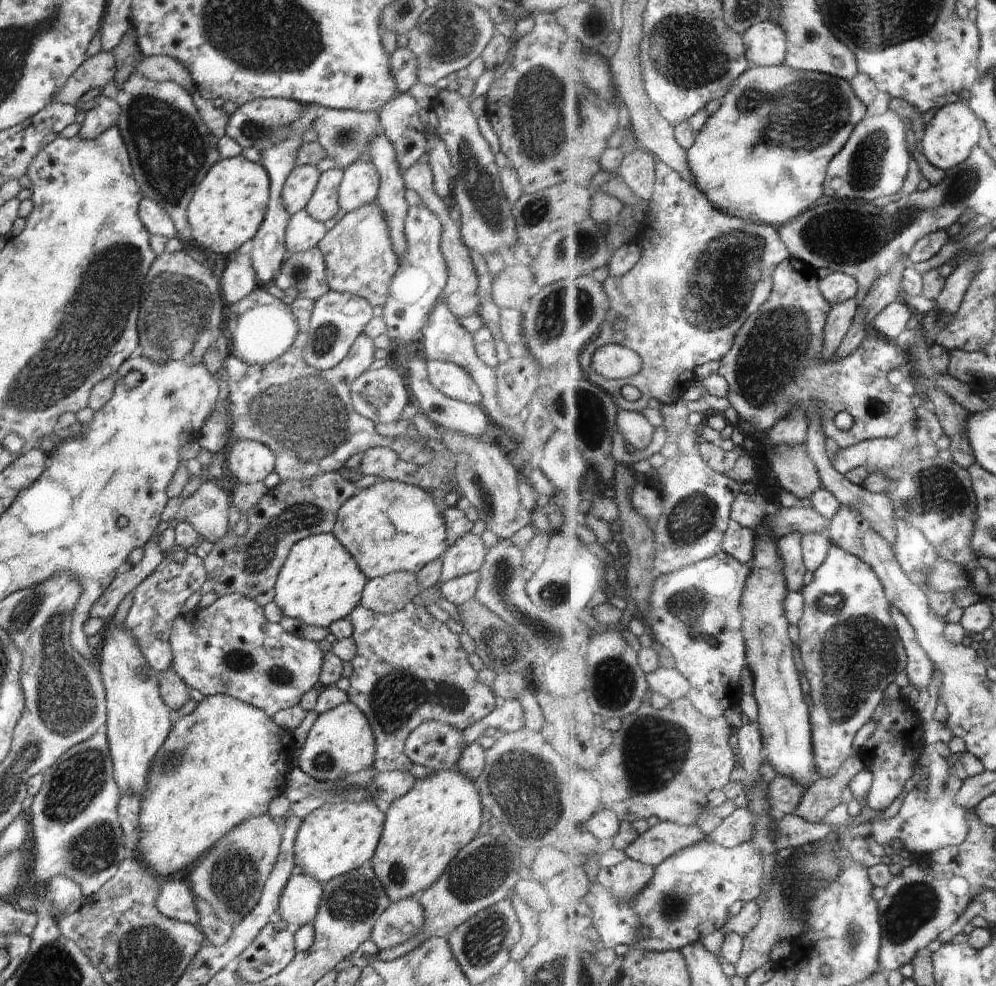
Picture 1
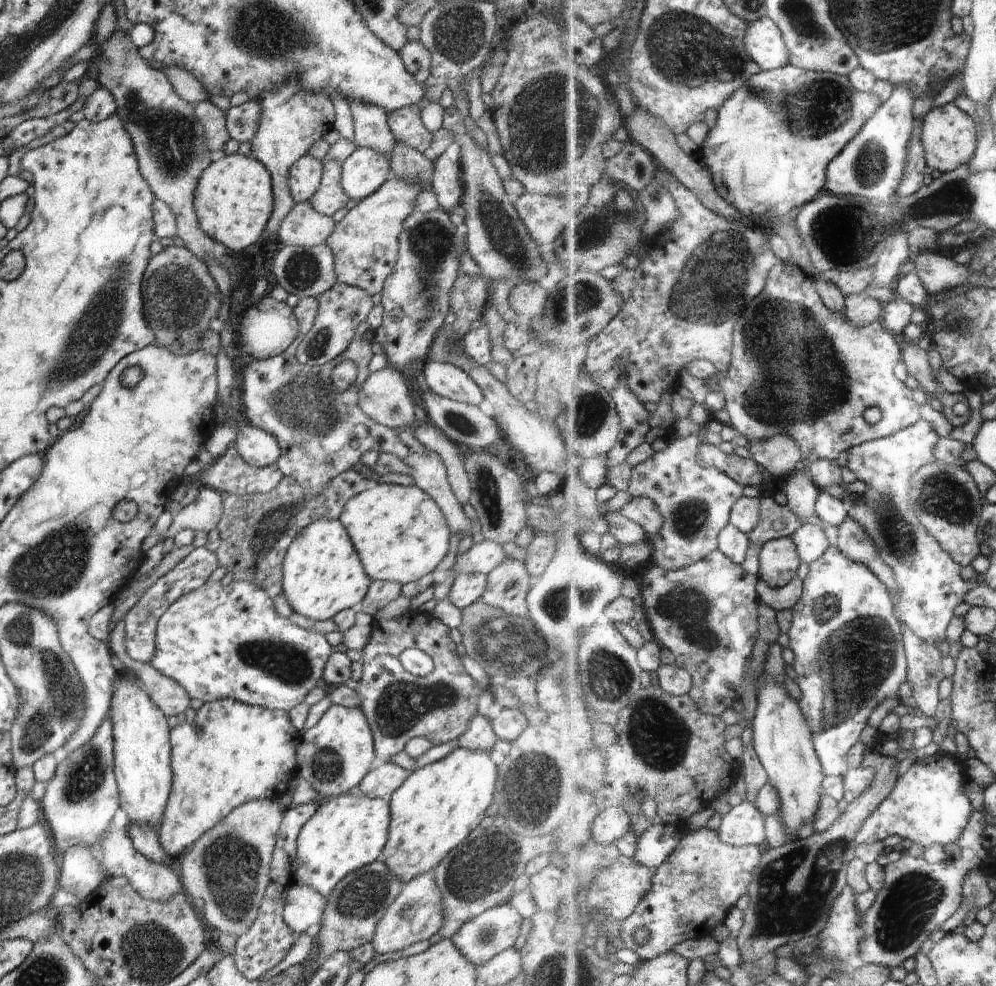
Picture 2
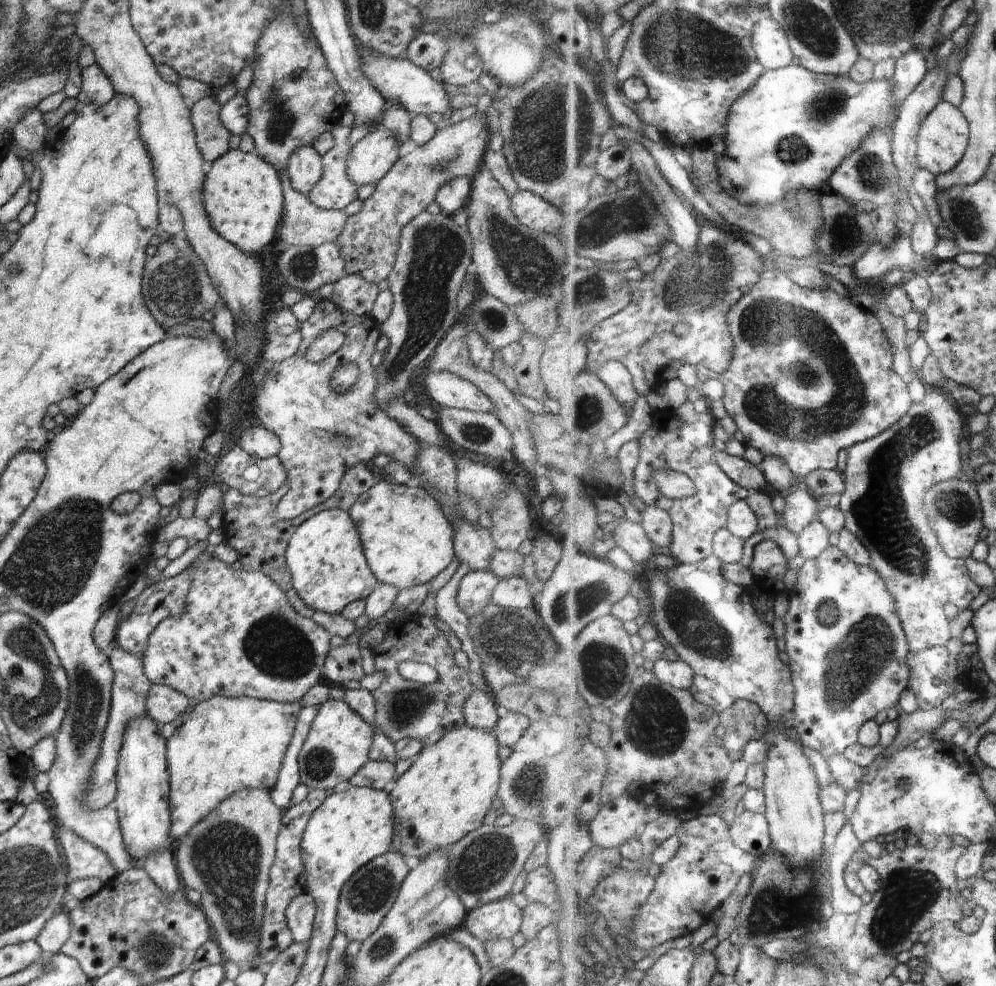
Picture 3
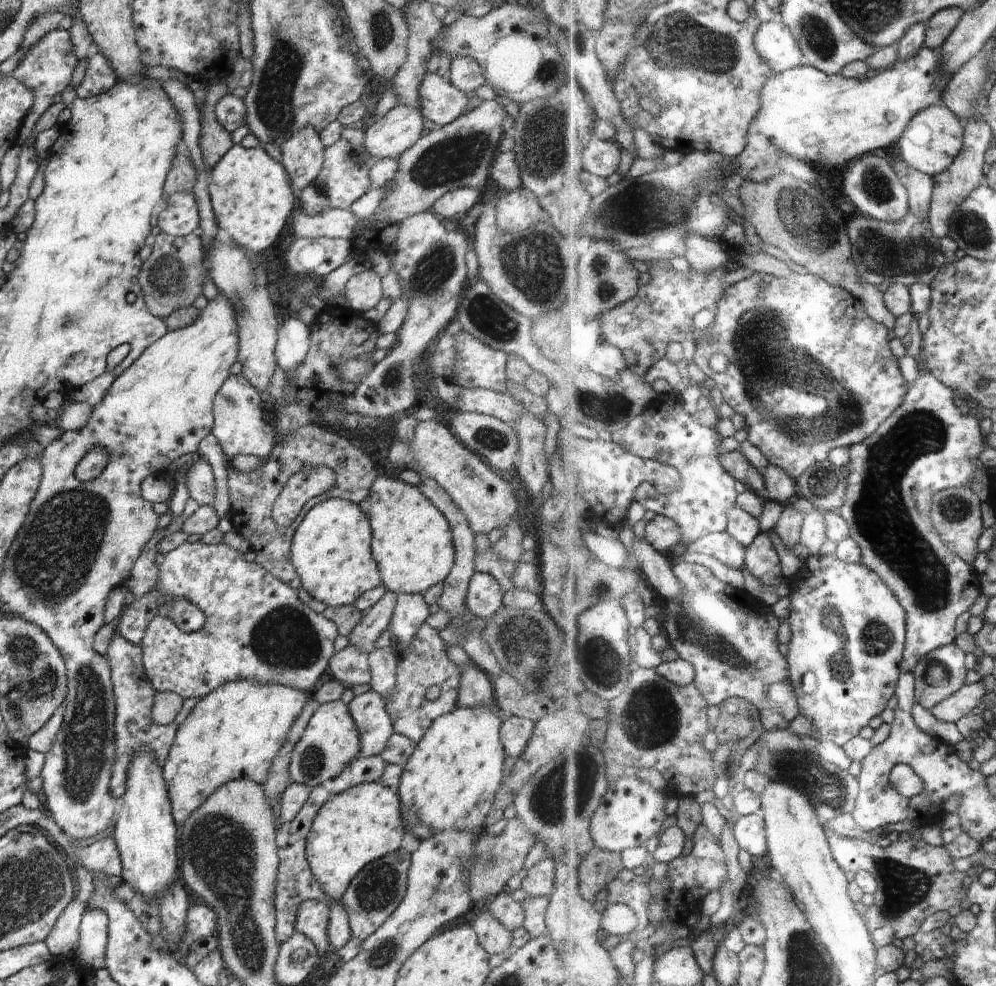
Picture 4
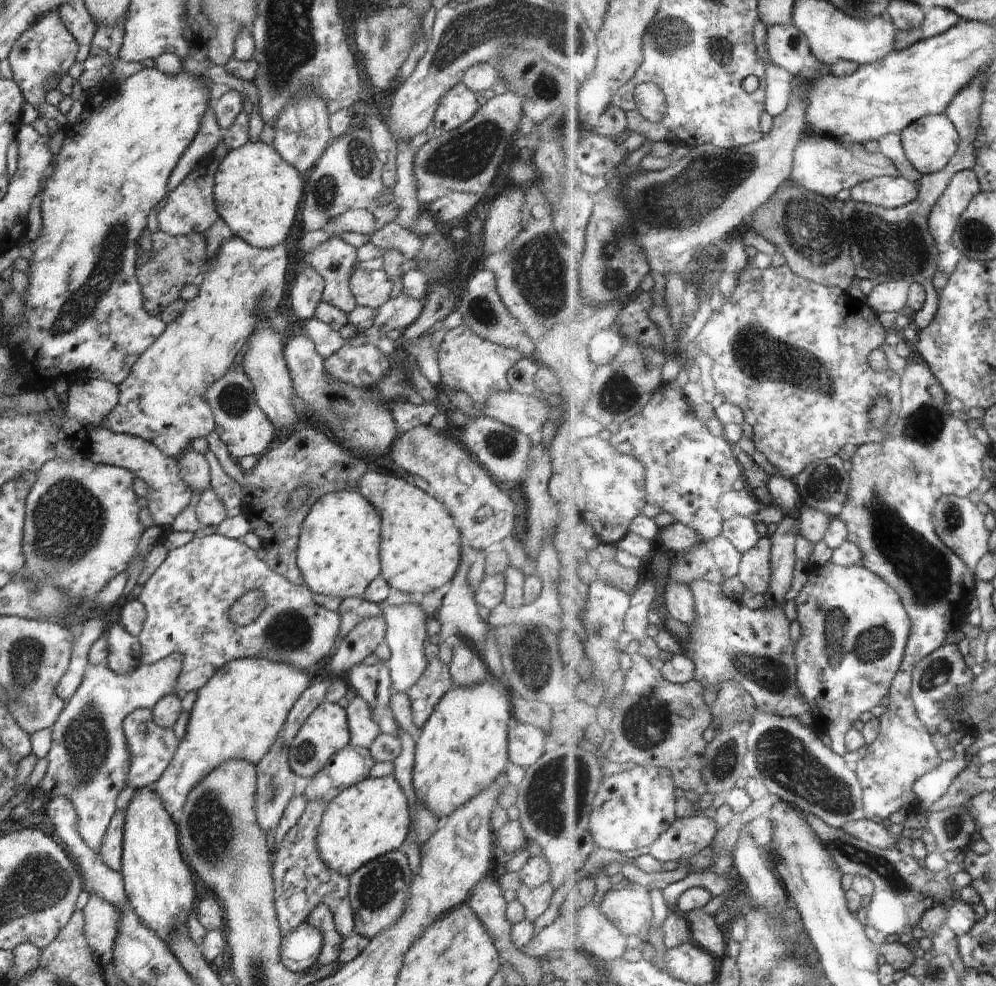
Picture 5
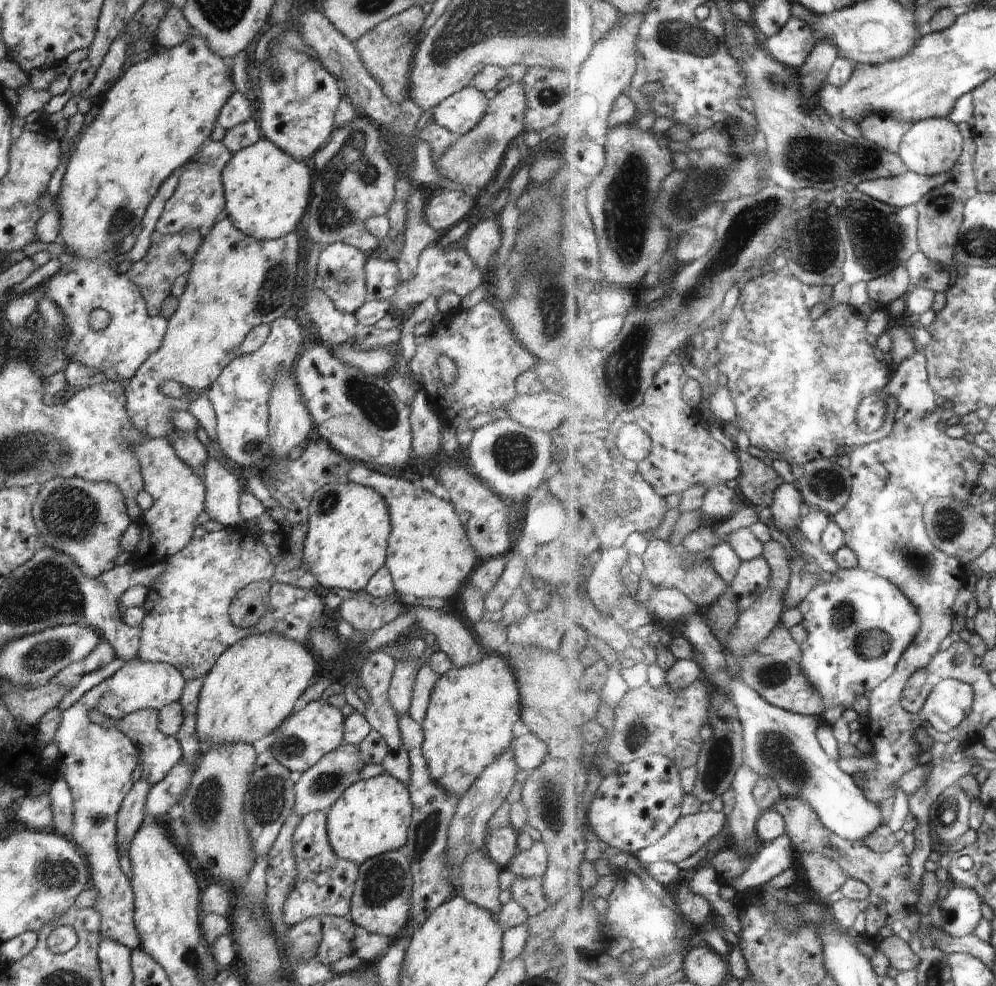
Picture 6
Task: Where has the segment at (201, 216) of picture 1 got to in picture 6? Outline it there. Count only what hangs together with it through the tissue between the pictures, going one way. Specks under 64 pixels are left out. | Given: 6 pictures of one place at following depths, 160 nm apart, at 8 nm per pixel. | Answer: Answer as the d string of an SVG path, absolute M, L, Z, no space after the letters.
M262 137L236 151L221 172L225 209L230 222L245 235L259 241L278 240L296 232L311 197L312 167L292 158Z

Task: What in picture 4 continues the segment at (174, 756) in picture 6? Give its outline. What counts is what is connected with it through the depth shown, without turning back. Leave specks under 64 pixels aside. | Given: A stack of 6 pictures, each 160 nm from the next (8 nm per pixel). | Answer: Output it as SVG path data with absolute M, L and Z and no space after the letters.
M116 634L107 648L106 658L111 668L116 713L114 721L116 758L112 765L109 788L112 796L117 799L125 793L127 768L137 750L144 747L151 750L155 754L156 762L162 766L169 755L178 726L174 723L157 725L151 717L153 696L156 690L144 672L143 654L140 645L132 644L122 635Z

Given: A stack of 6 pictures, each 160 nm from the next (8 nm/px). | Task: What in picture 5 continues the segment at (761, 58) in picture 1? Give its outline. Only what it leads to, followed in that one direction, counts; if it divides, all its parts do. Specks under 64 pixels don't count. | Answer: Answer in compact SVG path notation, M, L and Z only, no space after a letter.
M794 24L771 26L767 45L773 61L795 77L804 74L813 63L811 44Z

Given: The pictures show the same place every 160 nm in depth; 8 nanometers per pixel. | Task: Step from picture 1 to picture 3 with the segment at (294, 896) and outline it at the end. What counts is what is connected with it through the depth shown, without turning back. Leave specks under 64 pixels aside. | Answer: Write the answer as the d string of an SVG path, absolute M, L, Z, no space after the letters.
M301 892L291 900L291 904L285 910L285 915L294 943L310 940L315 910L314 899L308 892Z

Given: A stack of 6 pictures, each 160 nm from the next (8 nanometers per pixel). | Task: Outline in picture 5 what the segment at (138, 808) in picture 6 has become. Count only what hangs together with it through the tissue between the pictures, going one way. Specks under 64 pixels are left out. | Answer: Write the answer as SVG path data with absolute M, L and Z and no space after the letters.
M125 809L116 811L106 829L100 850L99 858L112 870L121 872L121 854L123 847L123 822Z

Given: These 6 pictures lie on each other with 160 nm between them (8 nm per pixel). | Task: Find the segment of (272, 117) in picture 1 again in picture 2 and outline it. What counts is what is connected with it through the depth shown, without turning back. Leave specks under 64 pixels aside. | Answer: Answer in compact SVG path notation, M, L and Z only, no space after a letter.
M249 100L237 107L231 107L225 114L225 123L231 139L239 143L250 142L256 136L263 108L256 100Z

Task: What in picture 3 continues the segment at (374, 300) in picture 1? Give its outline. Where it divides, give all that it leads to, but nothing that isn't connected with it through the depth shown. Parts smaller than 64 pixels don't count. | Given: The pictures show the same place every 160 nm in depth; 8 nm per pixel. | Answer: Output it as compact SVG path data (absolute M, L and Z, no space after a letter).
M480 92L474 100L477 105L475 116L437 130L430 142L417 145L405 156L401 154L388 174L377 182L372 196L363 200L360 212L347 218L341 233L334 240L345 262L346 274L377 285L386 280L392 272L399 249L397 234L400 230L415 216L426 211L442 185L456 177L471 179L482 167L490 133L486 110L492 101L490 93Z

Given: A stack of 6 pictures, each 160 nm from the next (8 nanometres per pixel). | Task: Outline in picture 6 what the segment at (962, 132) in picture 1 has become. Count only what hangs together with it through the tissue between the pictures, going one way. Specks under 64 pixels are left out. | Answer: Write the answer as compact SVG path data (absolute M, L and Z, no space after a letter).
M948 118L924 119L914 123L904 135L899 155L905 160L910 171L934 176L955 170L965 149L965 139L958 124Z

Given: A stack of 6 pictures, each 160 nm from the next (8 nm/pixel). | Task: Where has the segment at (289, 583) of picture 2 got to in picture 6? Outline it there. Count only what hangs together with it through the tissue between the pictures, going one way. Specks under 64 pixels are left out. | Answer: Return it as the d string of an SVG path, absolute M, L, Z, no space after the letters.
M353 483L327 484L317 490L309 504L308 532L303 544L303 564L316 579L318 591L334 588L364 590L379 568L385 566L391 520L387 502L375 490Z

